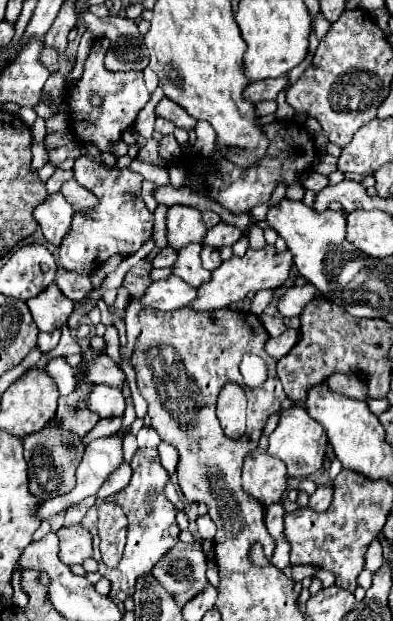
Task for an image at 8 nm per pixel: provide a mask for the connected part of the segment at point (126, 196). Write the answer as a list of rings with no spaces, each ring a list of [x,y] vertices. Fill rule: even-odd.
[[[81,156],[74,163],[74,177],[82,187],[90,189],[100,201],[98,207],[86,213],[76,213],[72,227],[68,235],[64,235],[58,251],[58,265],[66,271],[76,271],[76,273],[92,273],[98,265],[102,265],[110,255],[116,253],[136,253],[152,235],[152,225],[154,225],[154,215],[146,209],[142,197],[140,197],[140,187],[142,187],[142,175],[130,173],[128,189],[126,189],[126,173],[124,171],[114,171],[114,169],[104,169],[98,163],[94,163],[89,156]]]

